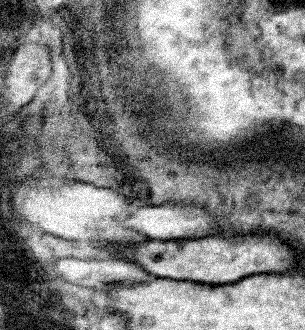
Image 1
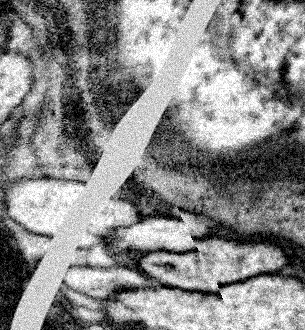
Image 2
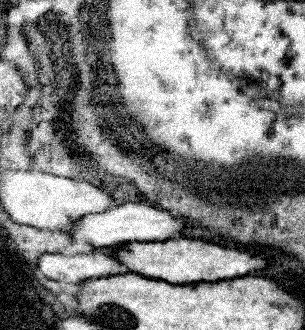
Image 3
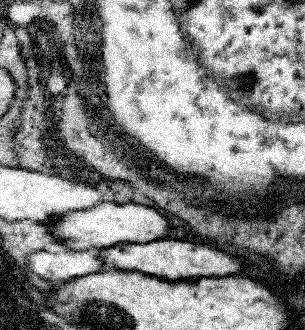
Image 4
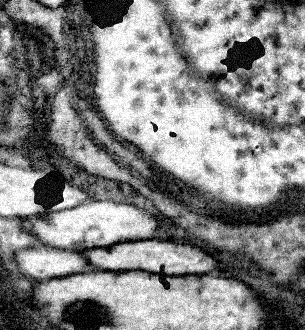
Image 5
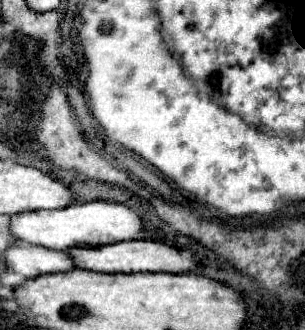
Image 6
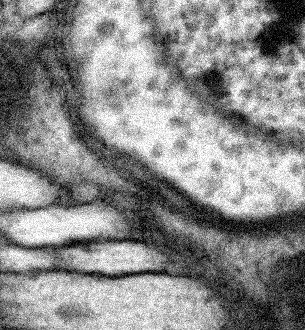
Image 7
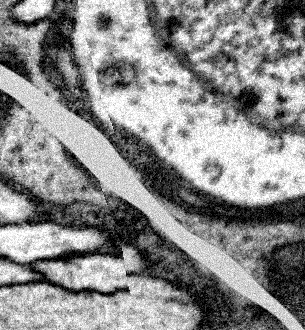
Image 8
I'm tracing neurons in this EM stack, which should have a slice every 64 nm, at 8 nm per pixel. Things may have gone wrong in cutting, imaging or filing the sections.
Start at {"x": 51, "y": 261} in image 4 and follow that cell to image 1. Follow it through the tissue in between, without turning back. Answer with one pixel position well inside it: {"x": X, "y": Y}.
{"x": 100, "y": 275}

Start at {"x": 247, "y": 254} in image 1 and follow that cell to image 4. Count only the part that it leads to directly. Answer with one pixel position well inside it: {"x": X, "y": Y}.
{"x": 170, "y": 260}

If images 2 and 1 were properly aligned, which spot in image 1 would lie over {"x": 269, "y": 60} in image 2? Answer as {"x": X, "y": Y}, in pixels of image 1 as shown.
{"x": 266, "y": 62}

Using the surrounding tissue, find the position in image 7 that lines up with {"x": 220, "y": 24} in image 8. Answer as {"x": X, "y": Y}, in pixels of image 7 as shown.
{"x": 211, "y": 43}

